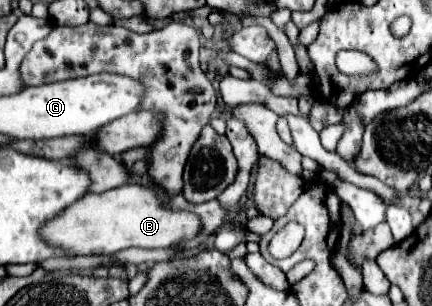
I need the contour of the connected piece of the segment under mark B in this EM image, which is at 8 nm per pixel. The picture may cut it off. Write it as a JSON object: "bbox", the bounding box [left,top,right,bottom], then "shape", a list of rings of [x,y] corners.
{"bbox":[39,184,199,256],"shape":[[[123,184],[119,188],[111,188],[107,192],[101,194],[85,194],[81,196],[77,202],[73,202],[71,206],[67,206],[65,210],[61,210],[57,216],[53,216],[51,220],[43,222],[39,228],[39,236],[53,248],[61,248],[67,254],[73,256],[89,256],[89,254],[113,254],[131,246],[137,248],[169,248],[175,242],[193,238],[199,232],[199,218],[195,214],[187,214],[187,212],[173,212],[167,210],[159,198],[155,196],[155,192],[151,188],[145,188],[141,184]]]}

